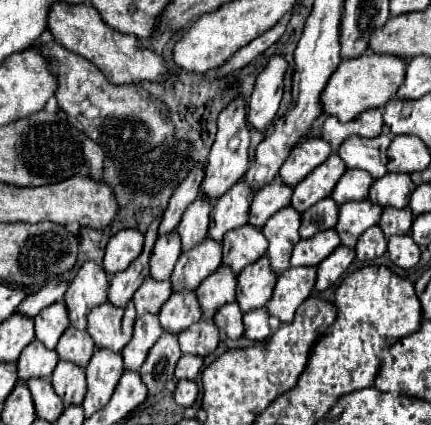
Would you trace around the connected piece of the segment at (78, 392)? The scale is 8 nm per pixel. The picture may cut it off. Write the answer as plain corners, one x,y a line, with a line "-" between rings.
61,360
51,376
55,392
63,398
65,404
81,404
87,392
85,384
85,368

